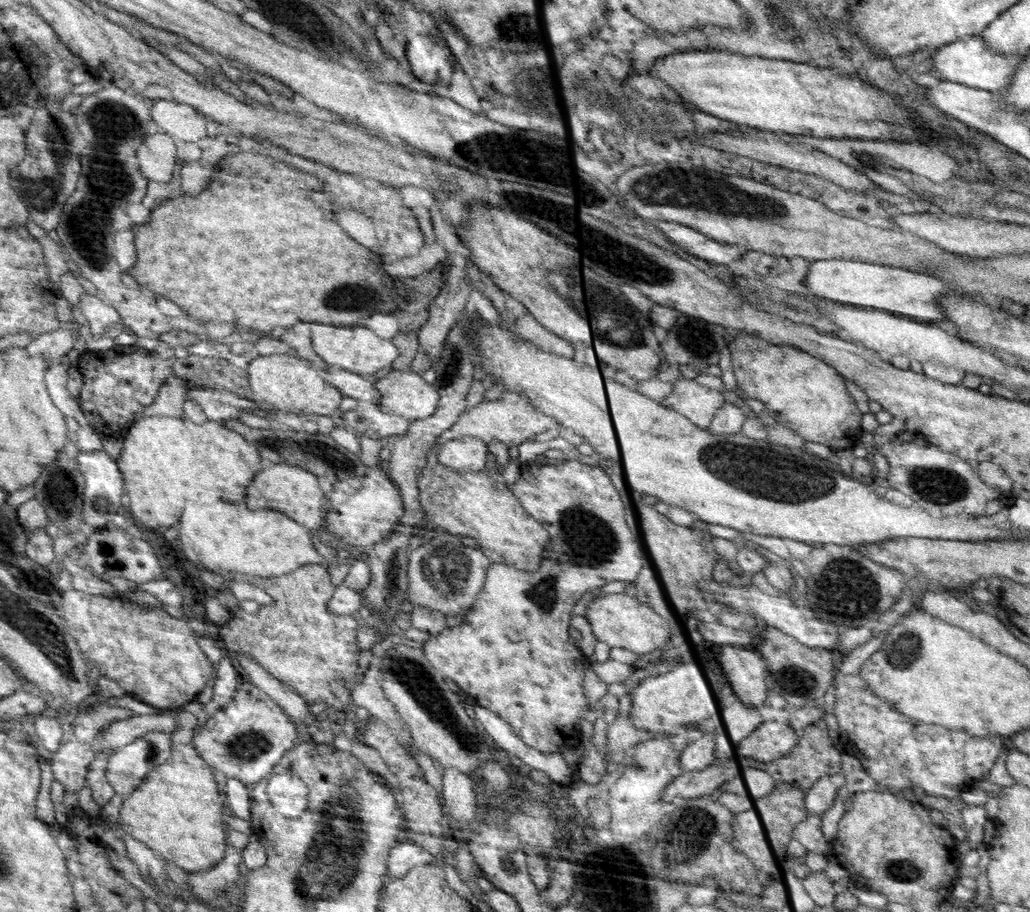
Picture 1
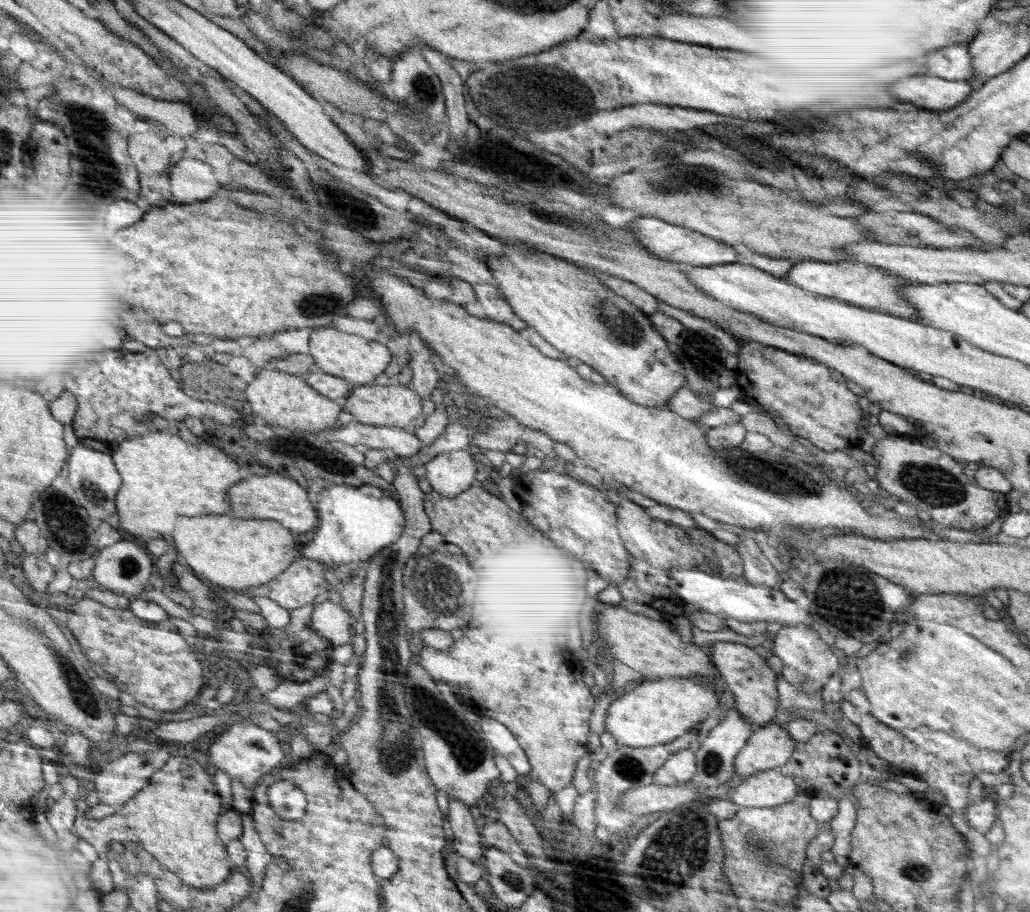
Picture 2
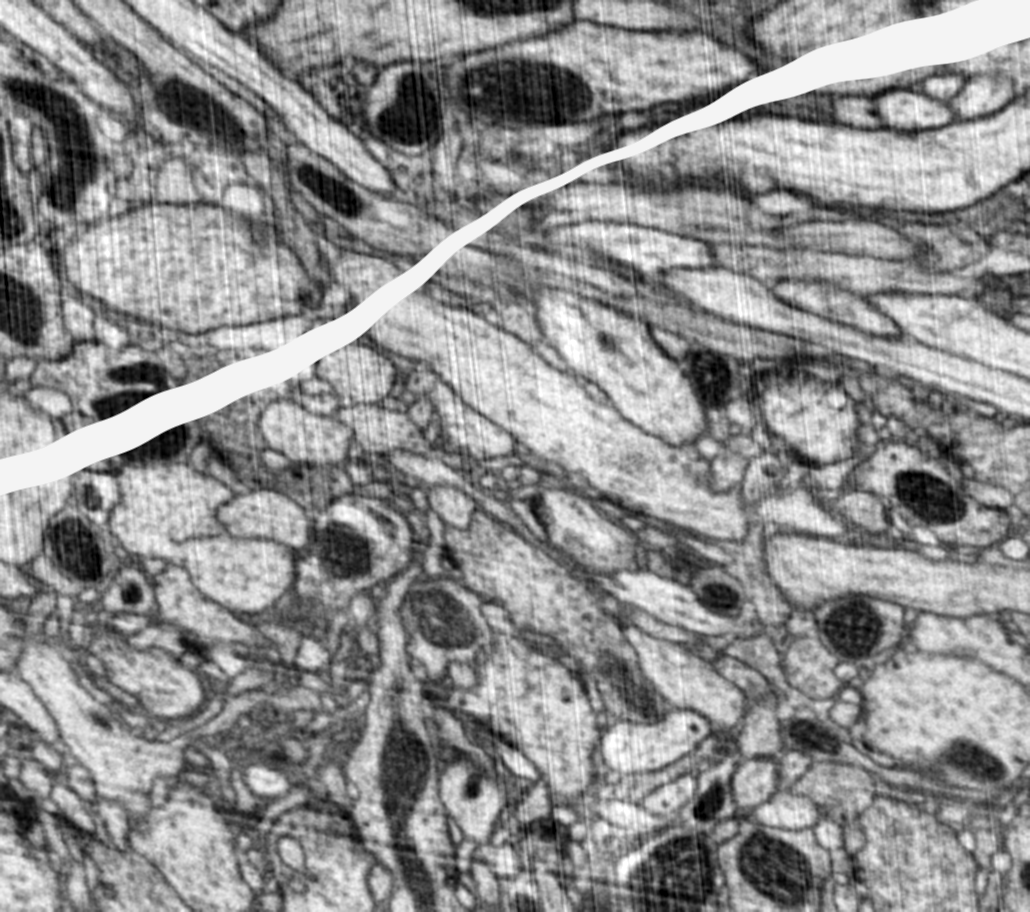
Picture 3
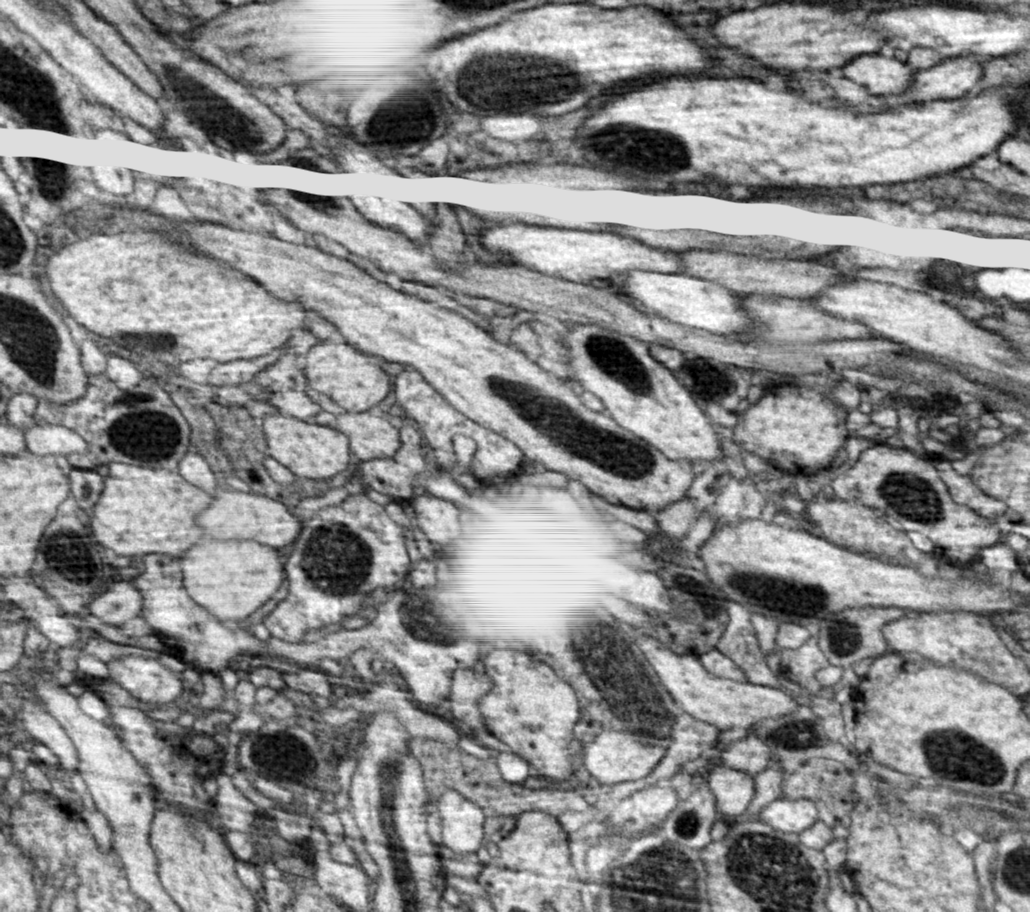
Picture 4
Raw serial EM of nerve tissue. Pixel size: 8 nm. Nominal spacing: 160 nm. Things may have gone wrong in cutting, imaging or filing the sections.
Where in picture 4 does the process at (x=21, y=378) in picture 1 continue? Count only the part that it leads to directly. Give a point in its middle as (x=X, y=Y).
(x=2, y=505)

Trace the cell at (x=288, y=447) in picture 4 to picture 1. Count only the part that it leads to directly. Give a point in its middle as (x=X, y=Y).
(x=285, y=383)

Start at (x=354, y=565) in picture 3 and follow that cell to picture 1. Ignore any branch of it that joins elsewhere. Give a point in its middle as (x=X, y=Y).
(x=365, y=511)

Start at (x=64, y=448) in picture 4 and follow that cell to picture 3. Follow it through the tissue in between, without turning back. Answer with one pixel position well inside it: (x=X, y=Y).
(x=55, y=403)

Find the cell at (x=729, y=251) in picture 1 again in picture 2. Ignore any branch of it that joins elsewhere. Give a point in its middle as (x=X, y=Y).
(x=678, y=244)

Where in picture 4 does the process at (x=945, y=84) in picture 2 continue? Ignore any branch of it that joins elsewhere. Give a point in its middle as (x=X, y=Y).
(x=884, y=74)

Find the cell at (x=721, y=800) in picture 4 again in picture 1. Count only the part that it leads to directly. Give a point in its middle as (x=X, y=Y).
(x=771, y=742)

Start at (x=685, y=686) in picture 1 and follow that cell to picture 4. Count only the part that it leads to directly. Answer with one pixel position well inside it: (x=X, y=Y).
(x=612, y=758)

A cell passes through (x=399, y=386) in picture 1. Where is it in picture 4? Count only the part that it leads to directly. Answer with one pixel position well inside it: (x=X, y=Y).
(x=373, y=437)

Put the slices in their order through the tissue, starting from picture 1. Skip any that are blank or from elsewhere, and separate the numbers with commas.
1, 2, 3, 4

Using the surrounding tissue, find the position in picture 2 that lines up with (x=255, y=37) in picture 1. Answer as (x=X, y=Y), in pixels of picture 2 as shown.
(x=250, y=38)

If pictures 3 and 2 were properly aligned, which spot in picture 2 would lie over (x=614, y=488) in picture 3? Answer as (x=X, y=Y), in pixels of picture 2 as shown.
(x=606, y=471)

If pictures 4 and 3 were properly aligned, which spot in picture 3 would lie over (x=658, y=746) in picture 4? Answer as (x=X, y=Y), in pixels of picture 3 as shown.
(x=668, y=749)

